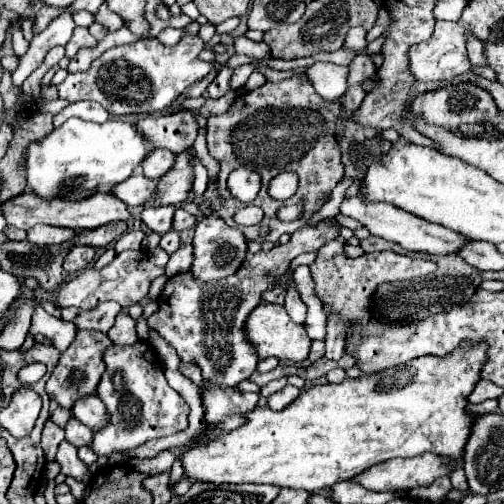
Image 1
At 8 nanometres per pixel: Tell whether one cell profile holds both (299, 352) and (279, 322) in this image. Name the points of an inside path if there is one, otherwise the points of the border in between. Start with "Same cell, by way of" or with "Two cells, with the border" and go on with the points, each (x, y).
Same cell, by way of (288, 337)

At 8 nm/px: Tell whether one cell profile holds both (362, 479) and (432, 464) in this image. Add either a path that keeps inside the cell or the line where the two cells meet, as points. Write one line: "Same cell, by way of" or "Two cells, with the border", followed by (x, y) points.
Same cell, by way of (397, 470)

